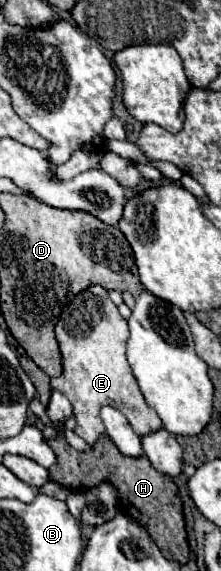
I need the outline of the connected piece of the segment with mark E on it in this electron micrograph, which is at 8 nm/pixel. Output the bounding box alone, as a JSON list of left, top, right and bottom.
[51,286,161,446]

